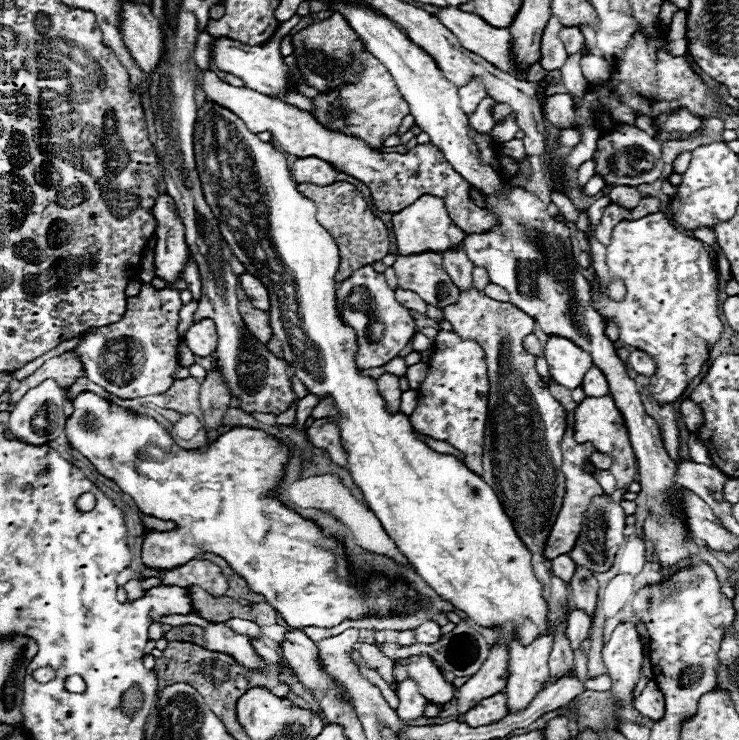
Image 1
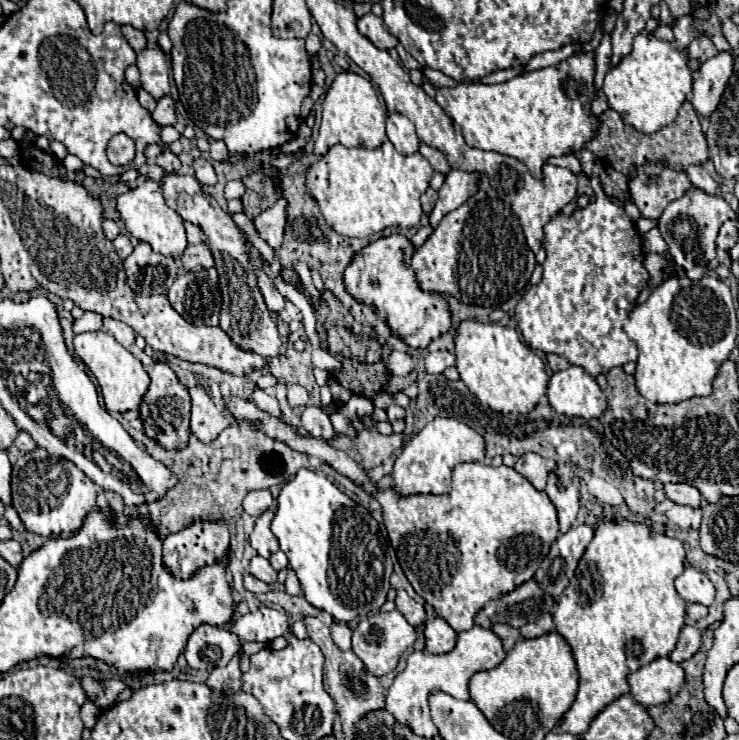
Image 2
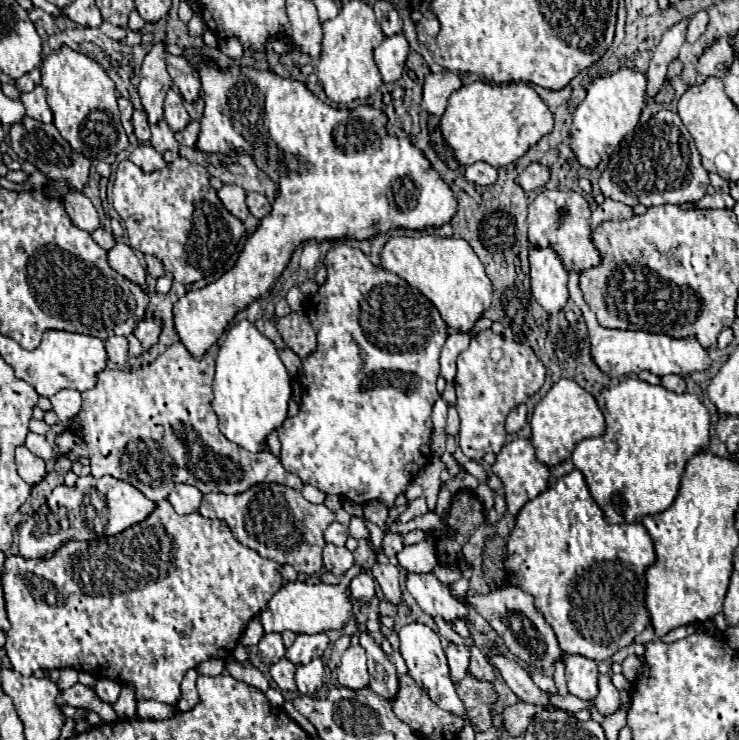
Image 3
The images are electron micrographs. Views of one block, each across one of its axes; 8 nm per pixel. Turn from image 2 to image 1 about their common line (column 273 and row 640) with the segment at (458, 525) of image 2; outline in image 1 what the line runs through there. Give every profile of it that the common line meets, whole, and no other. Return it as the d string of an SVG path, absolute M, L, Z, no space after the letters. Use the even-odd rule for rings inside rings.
M428 620L428 622L424 622L424 624L420 624L420 626L416 628L416 642L434 644L436 640L440 640L440 636L442 636L442 630L440 630L440 626L438 626L436 622L432 622L432 620Z

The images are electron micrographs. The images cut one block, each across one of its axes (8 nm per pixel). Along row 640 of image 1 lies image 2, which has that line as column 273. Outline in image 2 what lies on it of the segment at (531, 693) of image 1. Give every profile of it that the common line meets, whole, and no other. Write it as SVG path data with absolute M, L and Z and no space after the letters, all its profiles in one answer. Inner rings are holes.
M270 508L270 510L266 510L260 518L256 518L256 526L254 526L252 534L250 534L250 544L252 544L252 548L254 548L260 556L264 556L264 558L270 558L270 554L274 554L274 552L280 550L278 540L276 540L276 536L274 536L272 530L270 530L272 518L274 518L274 510Z

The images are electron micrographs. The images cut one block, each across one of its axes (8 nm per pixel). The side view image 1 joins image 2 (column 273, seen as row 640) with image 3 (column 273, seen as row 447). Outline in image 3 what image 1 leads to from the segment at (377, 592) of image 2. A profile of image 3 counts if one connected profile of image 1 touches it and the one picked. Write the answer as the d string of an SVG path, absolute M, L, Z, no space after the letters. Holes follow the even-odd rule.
M248 320L236 322L216 358L212 408L220 420L220 432L234 444L258 452L264 448L266 436L286 420L288 400L292 394L290 376L278 356L278 348Z

